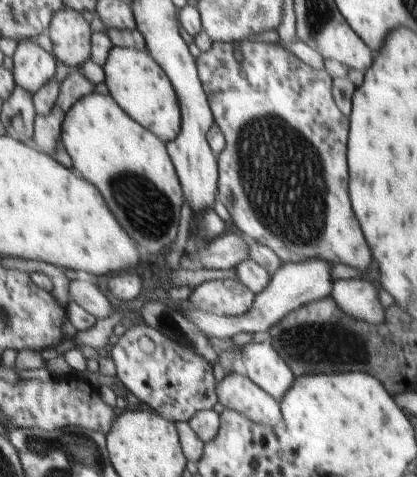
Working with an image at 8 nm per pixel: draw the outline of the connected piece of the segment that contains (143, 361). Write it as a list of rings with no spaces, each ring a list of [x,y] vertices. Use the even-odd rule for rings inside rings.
[[[149,324],[132,326],[120,336],[118,342],[109,349],[112,360],[116,365],[116,377],[130,392],[139,398],[144,404],[148,404],[152,410],[156,410],[162,418],[170,418],[171,422],[190,421],[190,418],[200,412],[212,408],[218,398],[212,366],[201,354],[196,354],[190,348],[186,348],[181,342],[172,339],[168,334],[158,331]]]

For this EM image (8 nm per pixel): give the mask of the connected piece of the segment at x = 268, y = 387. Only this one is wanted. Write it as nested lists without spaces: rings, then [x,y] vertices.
[[[268,341],[248,342],[241,351],[248,378],[280,402],[296,381],[296,373]]]

